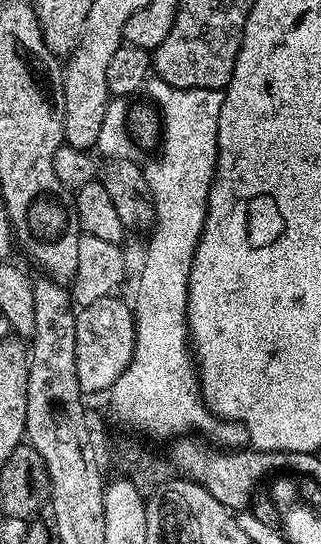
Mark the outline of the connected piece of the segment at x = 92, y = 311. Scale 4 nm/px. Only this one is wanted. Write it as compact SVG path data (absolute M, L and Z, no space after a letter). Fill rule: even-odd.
M119 296L93 300L93 304L82 307L75 315L77 328L77 384L84 395L110 391L111 385L129 368L133 360L135 343L135 316Z

